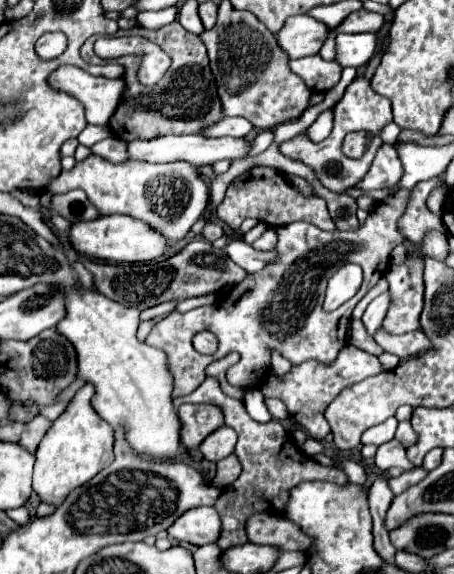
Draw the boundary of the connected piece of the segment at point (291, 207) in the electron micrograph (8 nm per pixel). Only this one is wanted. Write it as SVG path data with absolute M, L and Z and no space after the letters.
M252 168L246 176L246 180L232 180L232 184L228 186L228 192L226 192L226 198L222 202L222 206L218 206L216 210L218 218L224 220L232 230L238 230L238 226L242 224L242 220L246 218L256 218L256 220L262 220L266 222L268 226L286 226L286 224L292 224L292 222L298 222L298 220L304 220L304 222L310 222L322 230L336 230L330 214L328 214L328 208L326 208L326 200L322 198L314 198L314 196L302 196L300 192L296 192L286 176L282 172L278 172L276 168Z

